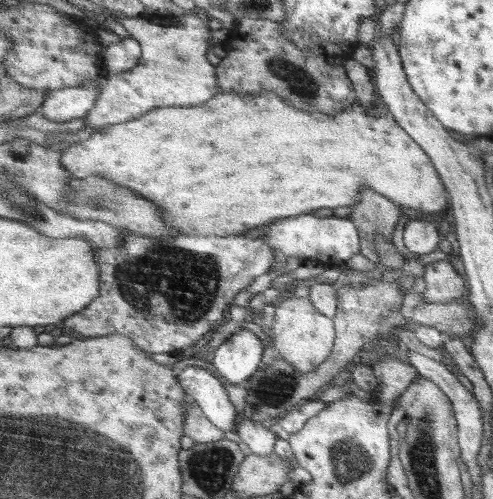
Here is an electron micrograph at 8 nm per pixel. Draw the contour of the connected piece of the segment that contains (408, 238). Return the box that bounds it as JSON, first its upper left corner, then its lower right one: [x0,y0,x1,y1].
[403,218,440,256]

